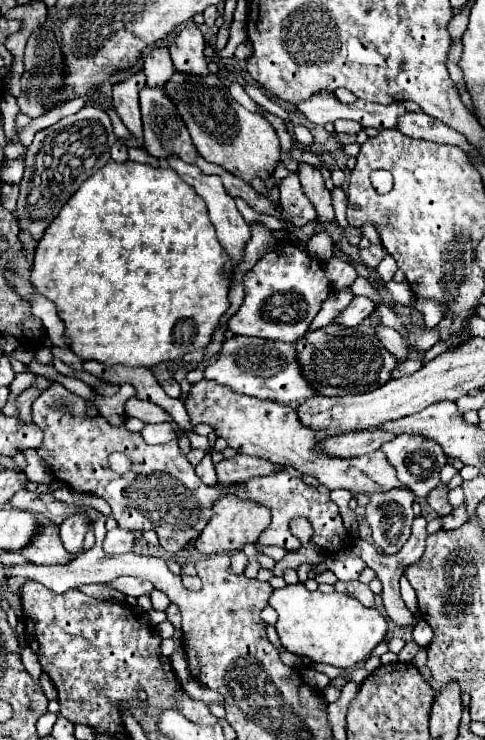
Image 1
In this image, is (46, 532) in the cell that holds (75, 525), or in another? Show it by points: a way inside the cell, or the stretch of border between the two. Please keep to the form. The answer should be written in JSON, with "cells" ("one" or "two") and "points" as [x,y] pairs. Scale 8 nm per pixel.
{"cells":"two","points":[[59,526],[61,541],[63,542],[65,549],[70,553],[70,556],[73,557]]}

